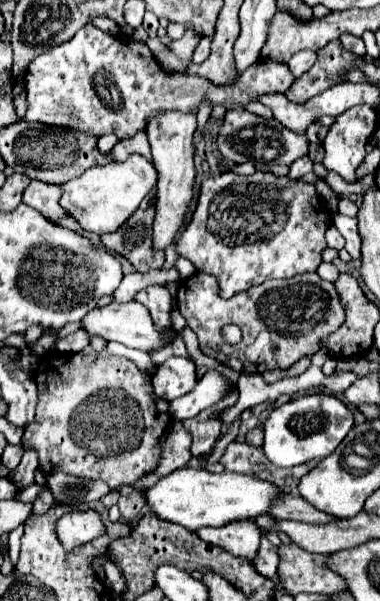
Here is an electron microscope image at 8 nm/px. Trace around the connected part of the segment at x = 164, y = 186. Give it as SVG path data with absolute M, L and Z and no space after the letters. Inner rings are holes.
M163 112L157 114L147 124L149 144L153 152L153 164L159 170L157 180L157 214L153 224L153 244L157 250L165 250L177 230L181 228L183 216L187 212L187 204L193 196L193 180L195 180L195 168L193 168L193 134L197 128L197 114L183 114L183 112Z

